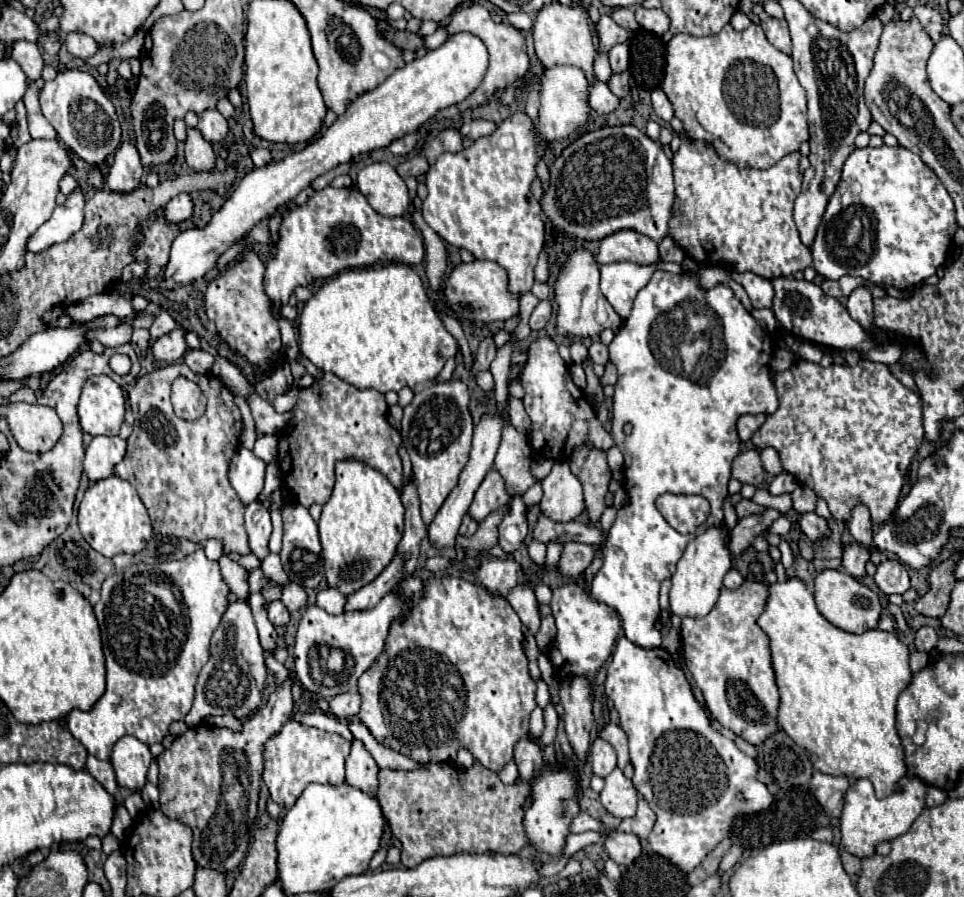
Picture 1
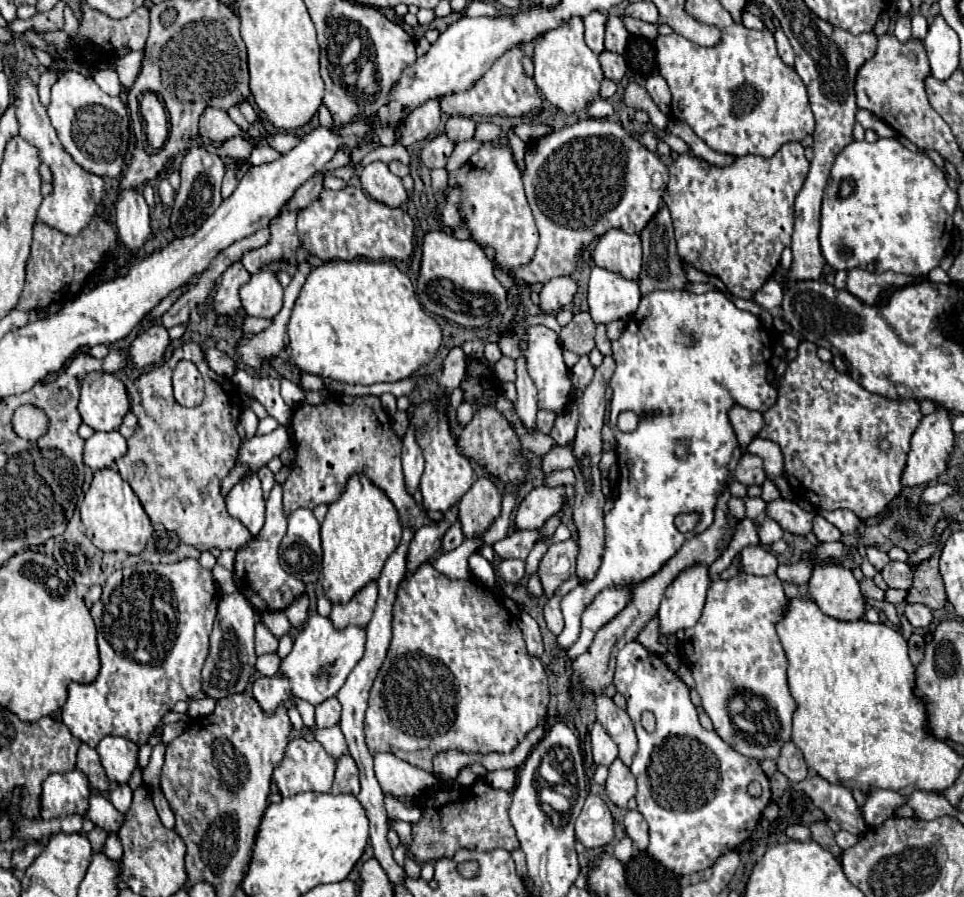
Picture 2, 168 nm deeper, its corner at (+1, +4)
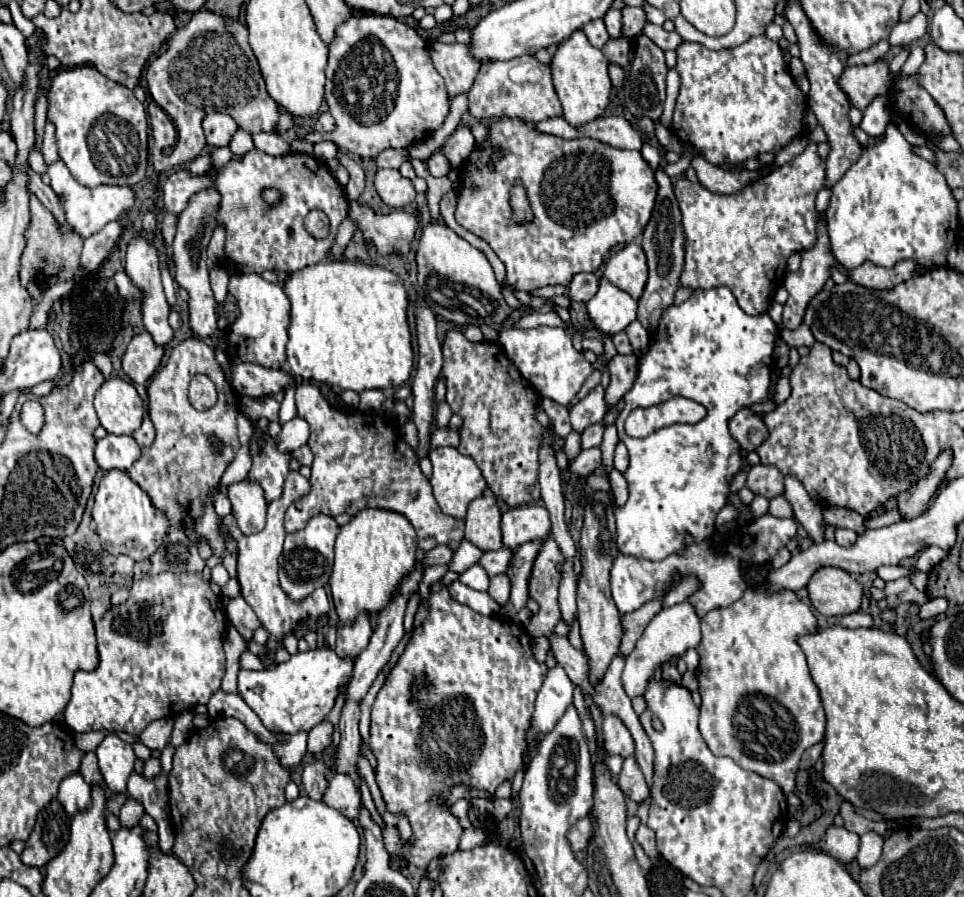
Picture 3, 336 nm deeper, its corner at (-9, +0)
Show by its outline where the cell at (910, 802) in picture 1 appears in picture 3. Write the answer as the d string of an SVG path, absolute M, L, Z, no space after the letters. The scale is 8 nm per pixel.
M829 827L823 841L819 843L819 847L833 855L835 859L839 859L841 863L849 863L857 857L859 851L859 835L847 831L845 827Z

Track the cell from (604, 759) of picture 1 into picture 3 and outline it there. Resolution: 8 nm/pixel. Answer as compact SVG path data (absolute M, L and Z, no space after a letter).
M603 715L601 737L603 737L603 749L607 755L619 755L625 759L633 755L635 751L631 733L625 729L625 725L615 715Z

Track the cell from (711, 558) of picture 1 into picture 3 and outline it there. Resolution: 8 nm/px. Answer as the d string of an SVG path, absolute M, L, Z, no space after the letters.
M689 601L661 609L647 625L643 637L637 641L631 657L627 657L623 671L625 693L633 697L641 695L643 689L647 687L647 677L653 677L657 665L669 661L671 657L681 657L689 647L697 647L699 641L701 641L701 617L697 615L695 607Z

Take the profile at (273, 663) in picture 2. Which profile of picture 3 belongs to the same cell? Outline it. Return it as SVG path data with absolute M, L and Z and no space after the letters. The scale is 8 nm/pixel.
M245 651L245 653L241 655L241 667L243 667L243 669L251 669L251 671L265 671L265 669L267 669L265 663L263 663L257 655L253 655L251 651Z

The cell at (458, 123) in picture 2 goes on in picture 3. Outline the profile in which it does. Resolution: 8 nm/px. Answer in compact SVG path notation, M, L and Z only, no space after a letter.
M461 125L453 131L453 135L449 135L449 139L441 151L451 161L451 169L459 169L467 161L467 157L471 155L473 147L475 147L475 139L473 139L471 129Z

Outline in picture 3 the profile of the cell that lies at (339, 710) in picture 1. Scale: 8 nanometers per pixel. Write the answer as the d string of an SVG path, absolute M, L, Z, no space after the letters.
M327 719L321 721L319 725L315 725L315 729L309 731L307 751L311 755L321 755L321 751L331 745L331 735L333 735L333 723Z

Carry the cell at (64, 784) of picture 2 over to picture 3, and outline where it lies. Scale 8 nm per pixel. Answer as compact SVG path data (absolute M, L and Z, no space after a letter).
M71 773L59 785L59 803L73 817L91 807L91 787L79 773Z

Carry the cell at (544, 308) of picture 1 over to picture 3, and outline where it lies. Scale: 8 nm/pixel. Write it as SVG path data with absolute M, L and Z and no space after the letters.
M577 273L567 285L567 299L575 303L587 303L597 293L599 281L595 273Z

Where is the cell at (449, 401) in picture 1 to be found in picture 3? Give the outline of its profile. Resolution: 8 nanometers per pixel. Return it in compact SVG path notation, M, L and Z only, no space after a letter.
M435 447L431 451L431 463L433 463L433 477L431 477L431 487L433 495L445 515L451 515L455 519L463 519L467 513L467 507L473 499L481 497L483 491L487 489L487 483L481 475L481 469L471 461L471 457L461 455L453 447Z

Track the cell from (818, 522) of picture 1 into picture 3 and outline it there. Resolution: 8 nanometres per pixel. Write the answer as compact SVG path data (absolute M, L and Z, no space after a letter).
M835 529L835 541L841 545L841 547L849 547L853 545L857 539L857 533L851 531L851 529Z

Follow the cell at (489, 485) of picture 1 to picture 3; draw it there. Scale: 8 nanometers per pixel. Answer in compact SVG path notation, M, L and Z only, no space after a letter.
M485 493L471 501L465 517L465 539L481 551L499 549L501 543L501 509L495 495Z

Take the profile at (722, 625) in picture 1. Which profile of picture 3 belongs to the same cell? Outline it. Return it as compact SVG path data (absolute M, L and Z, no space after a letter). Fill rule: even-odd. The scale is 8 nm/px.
M767 585L747 587L743 597L729 607L717 607L703 617L703 639L697 651L700 656L697 679L701 693L701 717L699 731L707 747L715 755L727 755L747 771L755 771L761 777L777 781L783 793L791 793L795 787L795 773L805 749L819 743L825 735L825 711L819 699L819 691L809 675L809 667L801 647L797 645L799 633L811 633L817 629L817 619L811 607L801 603L793 591L771 593ZM741 713L741 727L733 731L733 715Z

